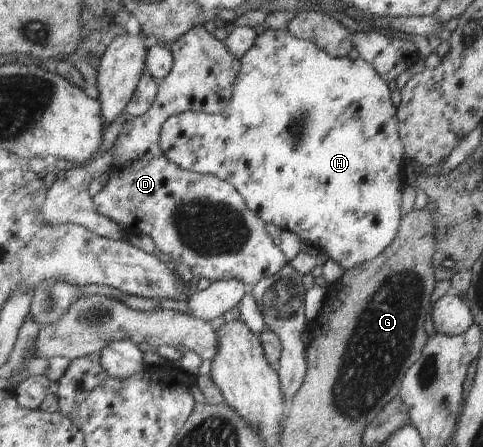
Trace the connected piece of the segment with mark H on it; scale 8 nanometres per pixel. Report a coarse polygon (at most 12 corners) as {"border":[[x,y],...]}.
{"border":[[268,29],[160,144],[344,271],[394,240],[396,111]]}

